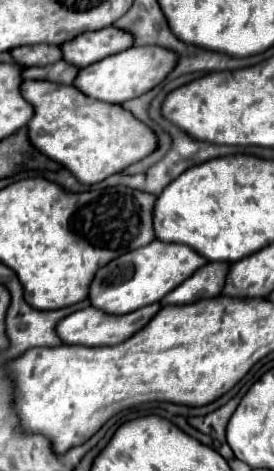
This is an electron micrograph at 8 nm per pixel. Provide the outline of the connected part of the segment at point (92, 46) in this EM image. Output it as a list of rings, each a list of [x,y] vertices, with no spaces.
[[[106,27],[98,31],[88,31],[78,35],[74,41],[68,41],[66,45],[60,45],[62,59],[76,67],[92,65],[108,55],[120,53],[132,45],[132,37],[126,31],[120,31],[116,27]]]

